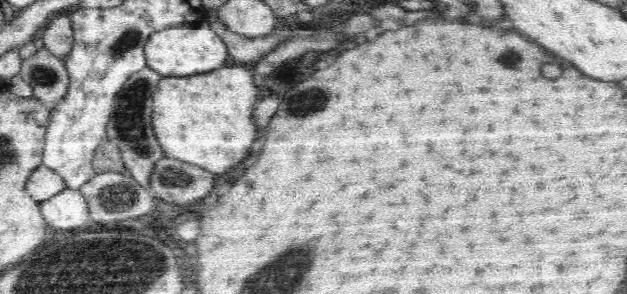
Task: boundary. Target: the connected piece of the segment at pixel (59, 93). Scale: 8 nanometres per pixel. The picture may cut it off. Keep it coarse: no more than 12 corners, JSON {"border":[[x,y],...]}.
{"border":[[46,48],[19,73],[50,111],[66,96],[65,62]]}

